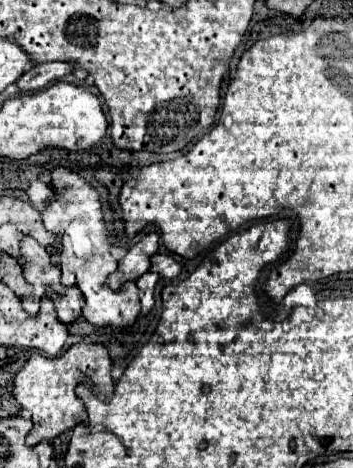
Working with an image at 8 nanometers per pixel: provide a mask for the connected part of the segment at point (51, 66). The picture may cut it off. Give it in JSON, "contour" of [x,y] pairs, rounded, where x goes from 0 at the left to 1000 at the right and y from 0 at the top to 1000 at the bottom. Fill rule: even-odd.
{"contour":[[[156,130],[156,135],[110,135],[93,139],[82,152],[71,152],[59,160],[59,169],[48,173],[59,194],[99,194],[99,190],[122,190],[127,182],[139,182],[144,173],[173,169],[178,160],[207,152],[207,130]]]}

